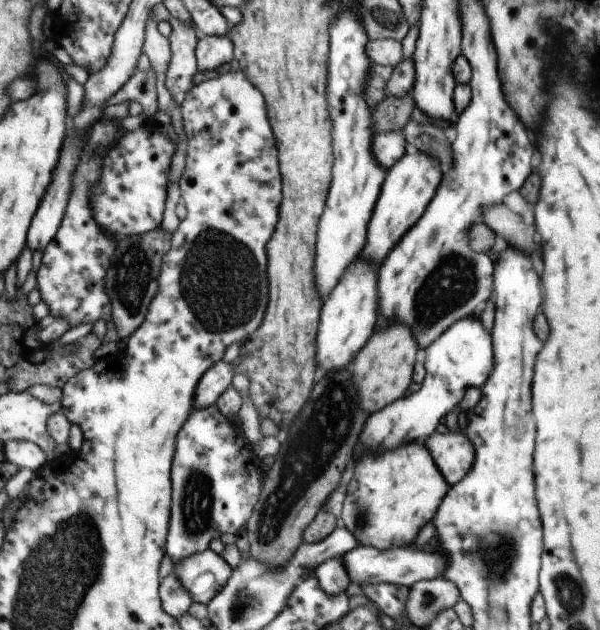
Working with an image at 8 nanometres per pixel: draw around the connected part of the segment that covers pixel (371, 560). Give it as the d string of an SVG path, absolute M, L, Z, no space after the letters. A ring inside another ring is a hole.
M358 545L351 551L341 556L341 561L345 565L345 571L350 581L358 585L379 585L379 583L388 583L393 585L405 585L410 588L419 581L429 581L441 578L447 569L447 557L443 555L441 549L417 549L417 547L393 547L387 551L379 551L373 547L361 547Z

